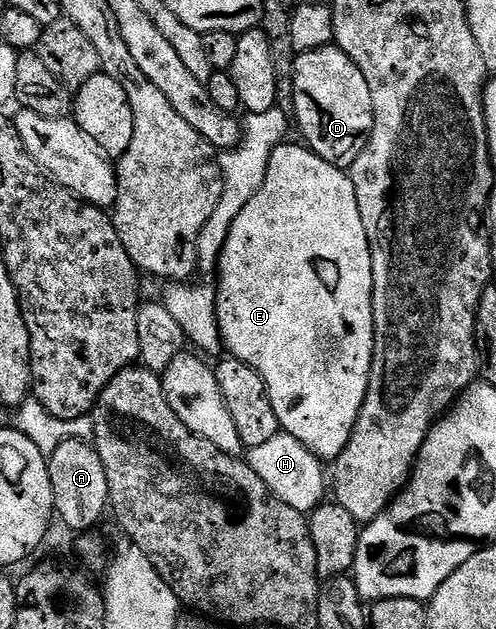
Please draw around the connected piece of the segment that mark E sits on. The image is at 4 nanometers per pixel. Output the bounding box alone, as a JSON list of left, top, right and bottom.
[216,141,374,461]

